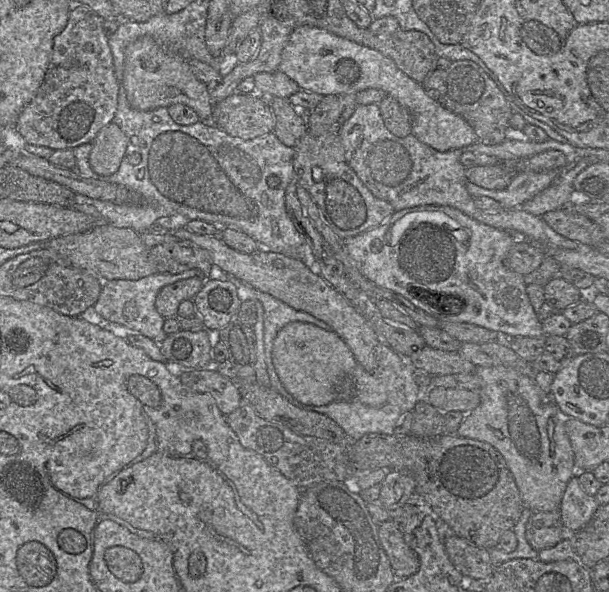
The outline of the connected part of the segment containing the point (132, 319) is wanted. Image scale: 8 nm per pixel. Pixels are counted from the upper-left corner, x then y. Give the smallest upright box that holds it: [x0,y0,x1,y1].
[94,269,201,344]

